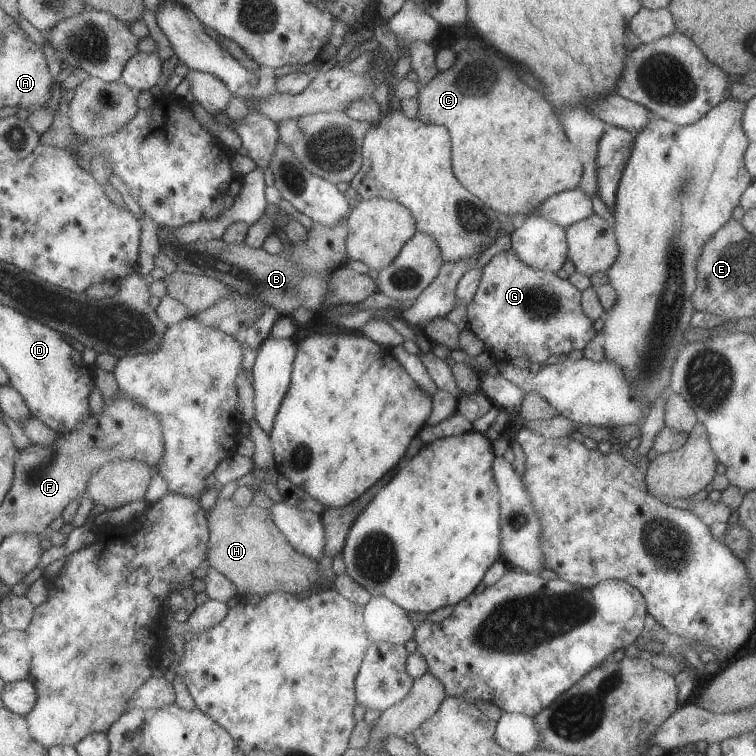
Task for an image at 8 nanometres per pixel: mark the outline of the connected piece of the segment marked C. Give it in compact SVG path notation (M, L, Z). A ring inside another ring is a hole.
M457 51L455 63L444 72L438 72L426 84L418 84L416 118L422 124L443 126L451 140L451 166L455 178L463 184L471 195L491 206L495 213L507 217L532 214L549 196L578 187L583 168L579 162L578 151L563 132L559 115L555 110L571 110L561 102L553 100L549 92L540 88L531 88L525 84L517 70L509 66L495 51Z

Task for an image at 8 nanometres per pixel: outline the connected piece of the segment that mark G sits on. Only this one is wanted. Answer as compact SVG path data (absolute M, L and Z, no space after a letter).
M505 250L495 254L481 268L480 282L471 303L467 304L467 328L481 340L484 350L497 364L510 362L513 358L525 357L529 363L544 364L550 356L568 354L573 350L581 350L594 339L597 332L593 330L593 322L585 316L580 306L580 291L568 280L559 279L555 273L542 272L529 268L516 258L515 252Z

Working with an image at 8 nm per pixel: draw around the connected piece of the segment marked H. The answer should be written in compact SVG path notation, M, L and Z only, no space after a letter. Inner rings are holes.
M232 498L221 499L209 514L210 522L210 542L208 563L211 567L226 575L231 582L237 586L238 594L242 599L261 598L268 595L285 592L297 595L303 591L313 590L317 585L321 585L322 574L319 562L307 555L299 553L291 545L291 542L279 530L269 509L251 504L249 507L241 509Z

